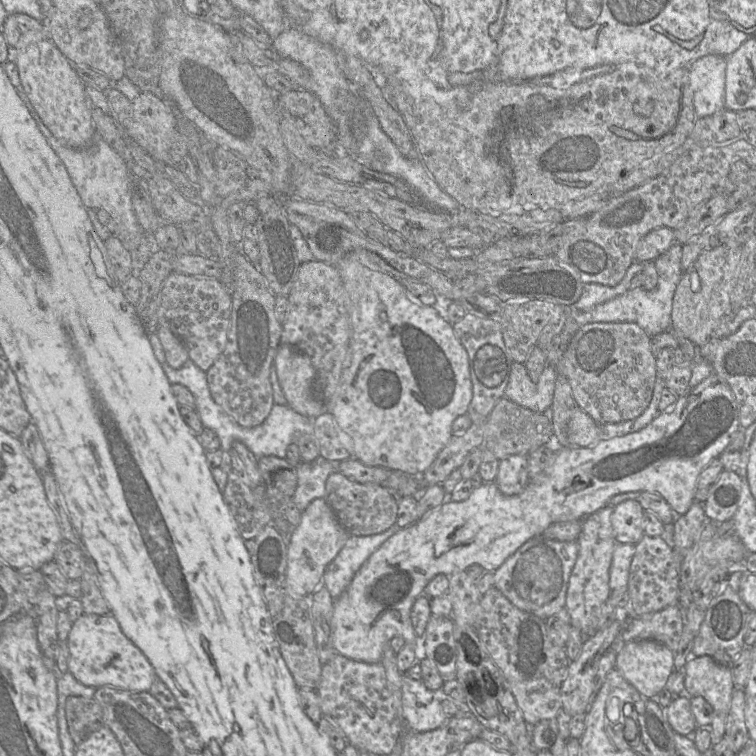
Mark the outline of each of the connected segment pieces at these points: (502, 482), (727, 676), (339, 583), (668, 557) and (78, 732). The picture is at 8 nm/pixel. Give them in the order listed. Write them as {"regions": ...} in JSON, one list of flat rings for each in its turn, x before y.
{"regions":[[[511,455,500,460,494,482,504,495,521,493,529,480,527,455]],[[708,655,690,657,684,668,684,689,689,697,701,696,713,707,712,745,724,737,725,724,735,689,730,665,715,661]],[[394,524,382,533,367,536,349,536,323,574,322,585,327,588,334,600,346,590,354,575,371,554,399,529,401,528]],[[643,535,635,545,629,569,628,593,633,615,653,614,670,605,678,604,680,589,680,557,661,536]],[[69,696,65,705,68,731,79,745,103,725,103,711,96,699]]]}

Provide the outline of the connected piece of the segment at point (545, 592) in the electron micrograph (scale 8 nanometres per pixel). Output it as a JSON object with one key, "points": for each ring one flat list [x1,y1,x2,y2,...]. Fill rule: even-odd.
{"points":[[543,535,535,536,493,571,494,587,519,609,546,620,565,607,568,582,578,550,577,541,562,542]]}

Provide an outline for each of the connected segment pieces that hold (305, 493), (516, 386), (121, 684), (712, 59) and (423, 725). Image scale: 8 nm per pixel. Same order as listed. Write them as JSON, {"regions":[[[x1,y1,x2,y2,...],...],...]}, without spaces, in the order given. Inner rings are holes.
{"regions":[[[319,456,311,462,300,462,300,464,297,465,297,487,291,501,301,512,303,512,313,500,324,498,326,480,330,474,338,472,339,463,340,462,329,461]],[[513,362,505,397,532,411,542,413,551,408,557,371,546,365,537,383,534,383,522,363]],[[83,614,73,624,67,644,68,671,85,686,110,686,134,692,147,692,157,678,151,663,122,632,112,614]],[[706,55,689,66,691,96,699,118,725,108,727,57]],[[402,673,402,708,406,728,414,732,434,730,447,721,441,707,441,692,429,690,422,679,414,680,406,673]]]}

